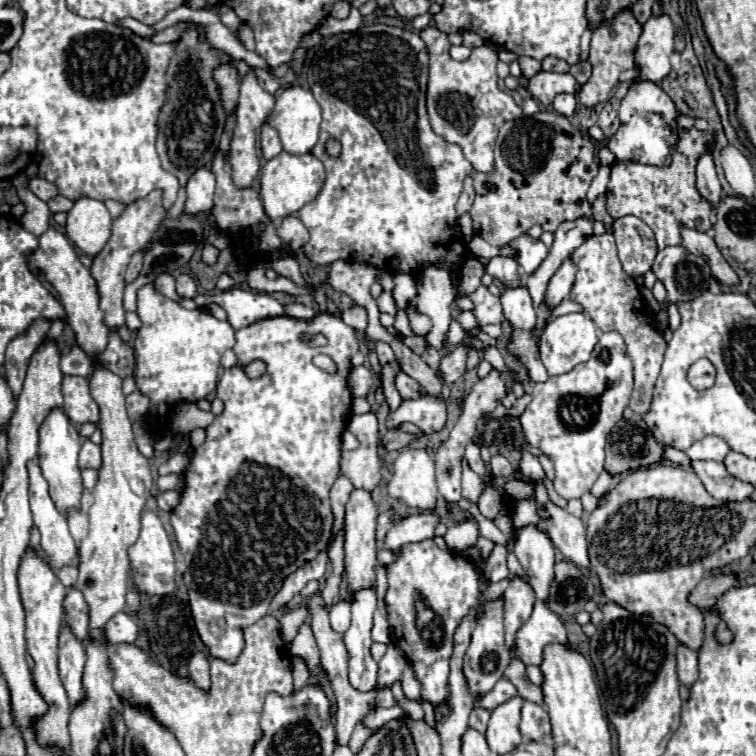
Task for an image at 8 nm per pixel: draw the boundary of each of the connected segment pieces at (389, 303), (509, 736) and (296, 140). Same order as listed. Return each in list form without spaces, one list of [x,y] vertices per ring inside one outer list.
[[[382,292],[382,296],[380,296],[376,302],[378,302],[380,312],[386,312],[386,314],[390,314],[390,316],[396,316],[396,314],[398,314],[398,306],[396,306],[396,302],[394,302],[392,292]]]
[[[512,696],[510,700],[494,708],[486,730],[486,740],[494,754],[512,752],[522,742],[522,734],[520,734],[522,704],[524,700],[520,696]]]
[[[290,86],[290,88],[282,90],[282,94],[276,98],[276,106],[268,118],[268,124],[278,130],[282,146],[290,154],[308,154],[314,148],[314,144],[318,142],[318,134],[320,134],[320,122],[322,122],[320,106],[314,100],[312,92],[302,86]]]

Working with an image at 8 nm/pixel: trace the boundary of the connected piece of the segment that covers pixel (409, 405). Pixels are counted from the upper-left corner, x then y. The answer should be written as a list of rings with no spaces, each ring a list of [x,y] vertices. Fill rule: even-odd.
[[[424,396],[418,400],[404,400],[396,410],[388,412],[386,428],[398,428],[402,422],[416,424],[424,434],[434,434],[442,430],[446,422],[444,398]]]

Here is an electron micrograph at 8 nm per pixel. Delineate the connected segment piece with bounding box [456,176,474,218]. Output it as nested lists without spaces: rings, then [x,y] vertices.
[[[468,176],[468,178],[464,180],[464,190],[462,190],[462,194],[460,194],[460,198],[458,198],[458,204],[456,204],[456,214],[458,214],[458,218],[470,210],[472,202],[474,202],[474,190],[472,190],[472,178]]]

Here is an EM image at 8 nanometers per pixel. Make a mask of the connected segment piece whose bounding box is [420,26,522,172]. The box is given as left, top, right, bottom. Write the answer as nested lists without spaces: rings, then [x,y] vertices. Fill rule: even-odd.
[[[428,26],[420,32],[420,38],[426,42],[430,54],[430,78],[426,92],[426,106],[432,130],[442,136],[446,142],[458,144],[464,156],[472,162],[474,170],[488,172],[494,168],[492,162],[492,146],[498,136],[500,126],[506,120],[520,118],[522,108],[512,100],[510,94],[498,88],[498,54],[488,46],[474,48],[470,58],[464,62],[456,62],[450,56],[450,40],[448,34],[436,30],[436,26]]]

